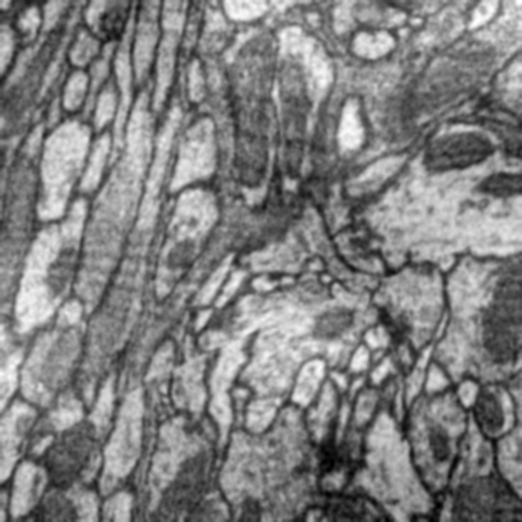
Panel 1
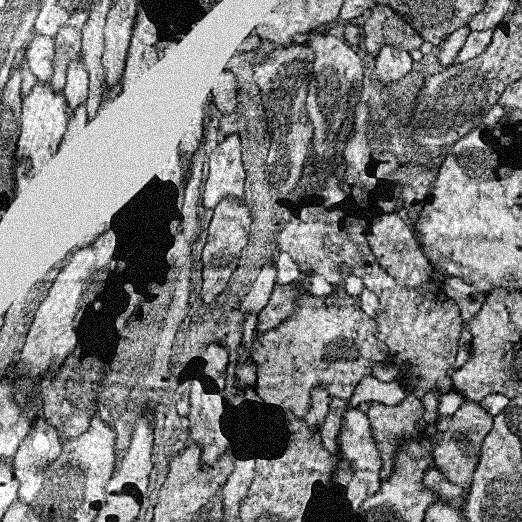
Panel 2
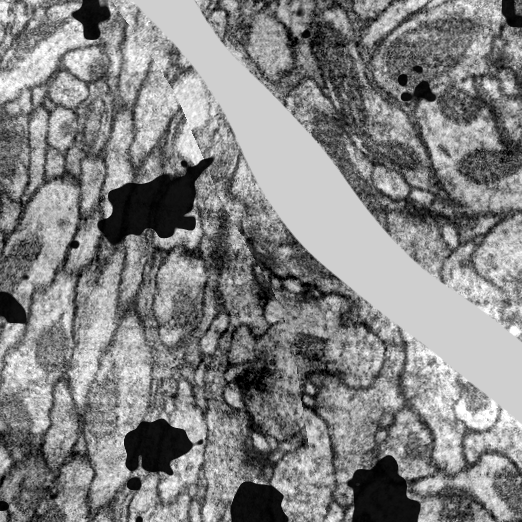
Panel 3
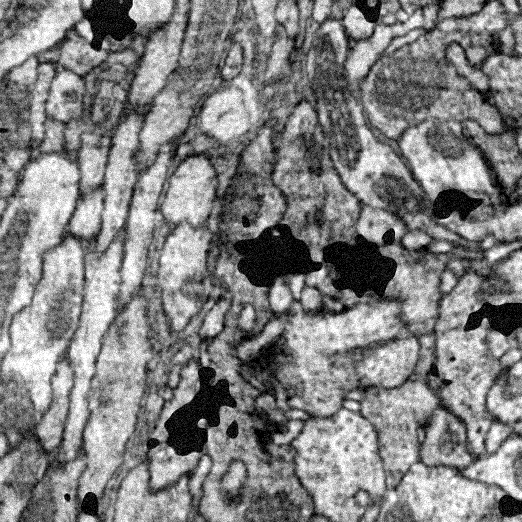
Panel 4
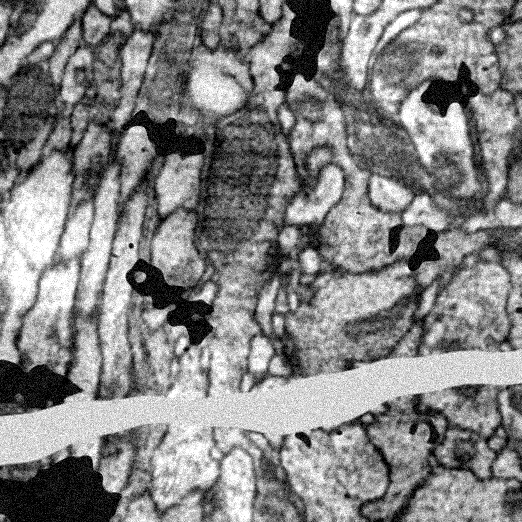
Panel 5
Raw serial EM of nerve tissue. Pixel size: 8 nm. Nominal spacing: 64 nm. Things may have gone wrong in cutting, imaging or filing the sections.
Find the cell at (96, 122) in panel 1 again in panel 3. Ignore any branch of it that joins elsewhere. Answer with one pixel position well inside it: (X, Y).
(94, 168)

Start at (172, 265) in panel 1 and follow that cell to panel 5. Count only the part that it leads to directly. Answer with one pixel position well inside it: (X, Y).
(177, 268)

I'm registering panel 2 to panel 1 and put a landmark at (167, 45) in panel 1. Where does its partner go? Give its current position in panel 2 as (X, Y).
(145, 29)

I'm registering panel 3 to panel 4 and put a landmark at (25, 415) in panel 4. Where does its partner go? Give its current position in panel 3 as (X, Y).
(28, 443)

